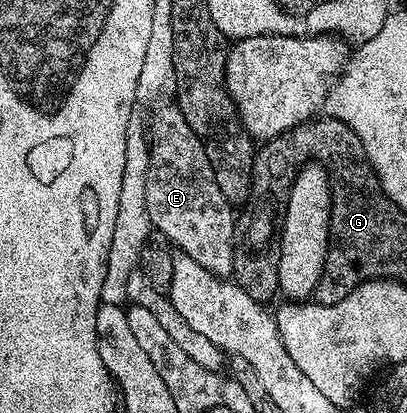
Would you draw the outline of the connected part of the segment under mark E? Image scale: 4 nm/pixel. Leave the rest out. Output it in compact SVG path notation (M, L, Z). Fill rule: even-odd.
M176 104L161 106L147 126L149 171L147 172L147 212L152 229L167 236L180 253L218 276L233 272L233 212L224 198L207 162L199 137L191 130Z

